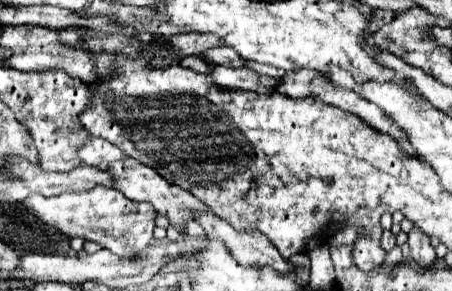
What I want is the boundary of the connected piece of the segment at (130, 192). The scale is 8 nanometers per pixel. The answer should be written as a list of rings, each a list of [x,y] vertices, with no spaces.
[[[125,157],[125,159],[121,159],[121,161],[115,161],[113,165],[109,165],[107,173],[113,177],[113,187],[115,187],[117,191],[121,191],[127,199],[153,203],[153,207],[155,207],[159,213],[167,215],[169,221],[171,221],[171,225],[173,225],[173,227],[179,227],[181,231],[183,231],[185,219],[191,219],[191,211],[195,211],[195,209],[205,209],[205,205],[203,205],[197,197],[193,197],[189,191],[185,191],[185,189],[181,189],[181,187],[177,187],[177,185],[167,183],[155,169],[149,169],[149,167],[141,165],[139,161],[133,161],[133,157]]]

